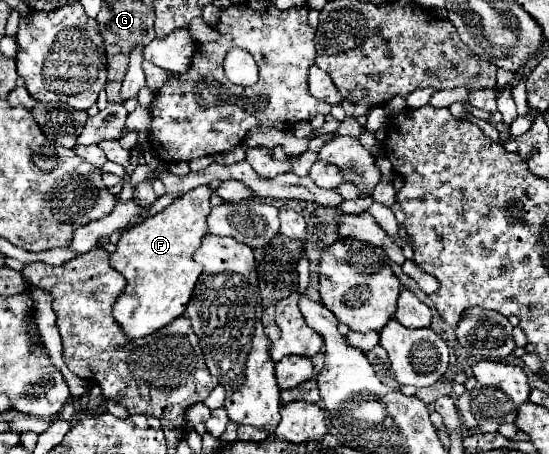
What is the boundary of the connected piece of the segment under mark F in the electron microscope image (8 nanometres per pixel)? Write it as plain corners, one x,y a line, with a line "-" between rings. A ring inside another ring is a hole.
199,186
119,238
117,250
111,254
111,266
125,276
127,286
113,306
113,318
117,318
129,338
149,336
185,312
203,270
195,266
193,254
207,234
211,194
209,186

